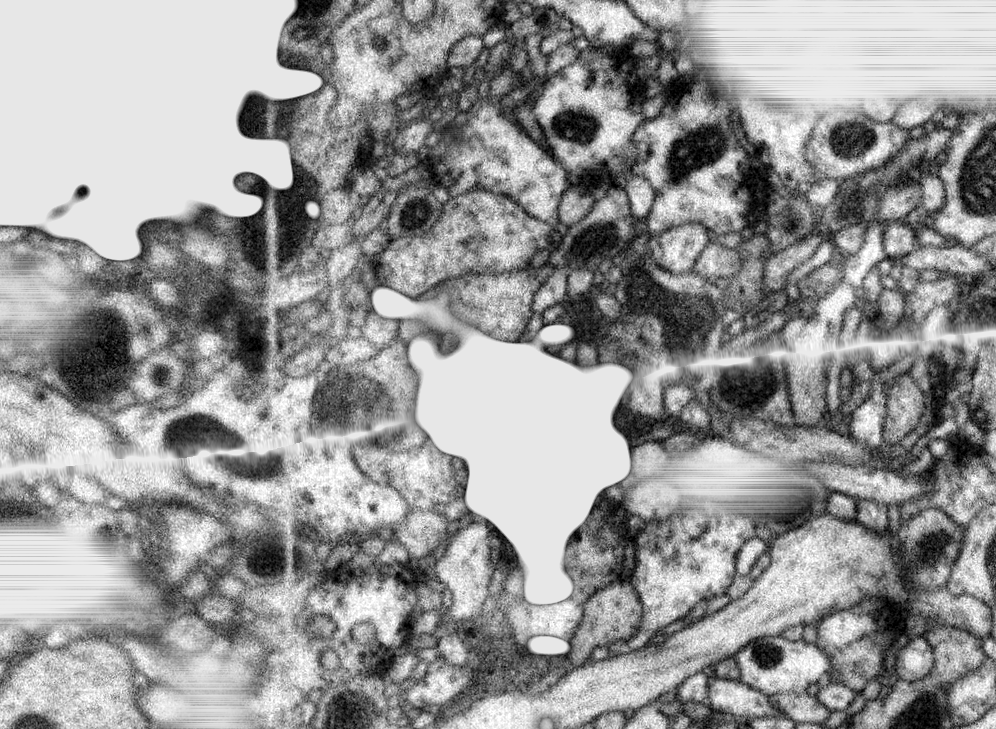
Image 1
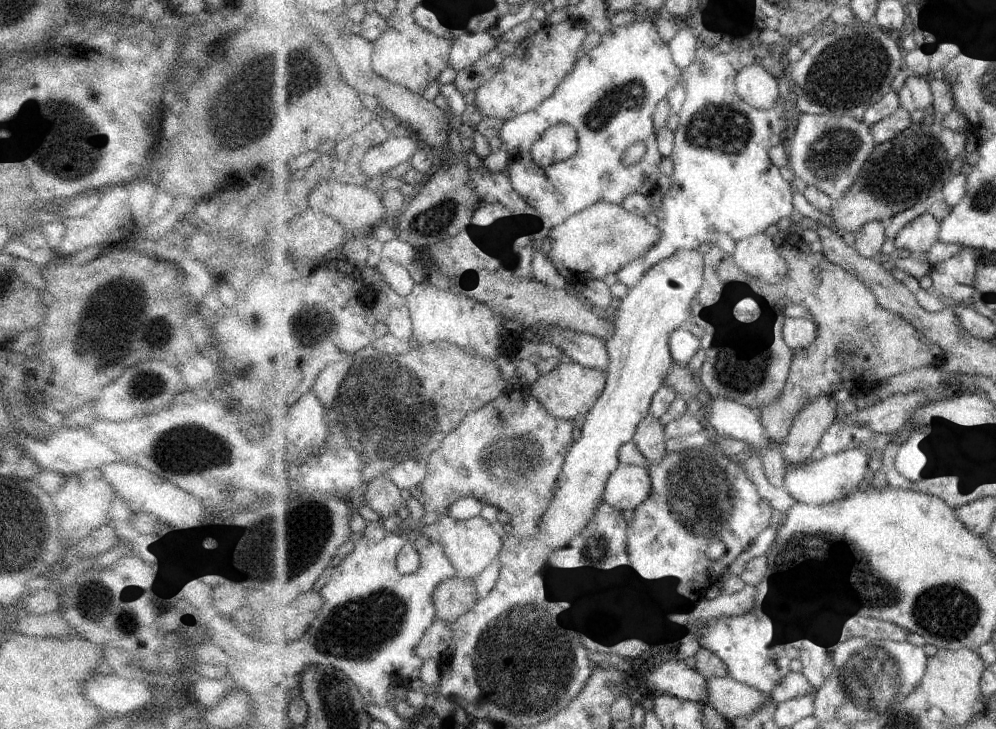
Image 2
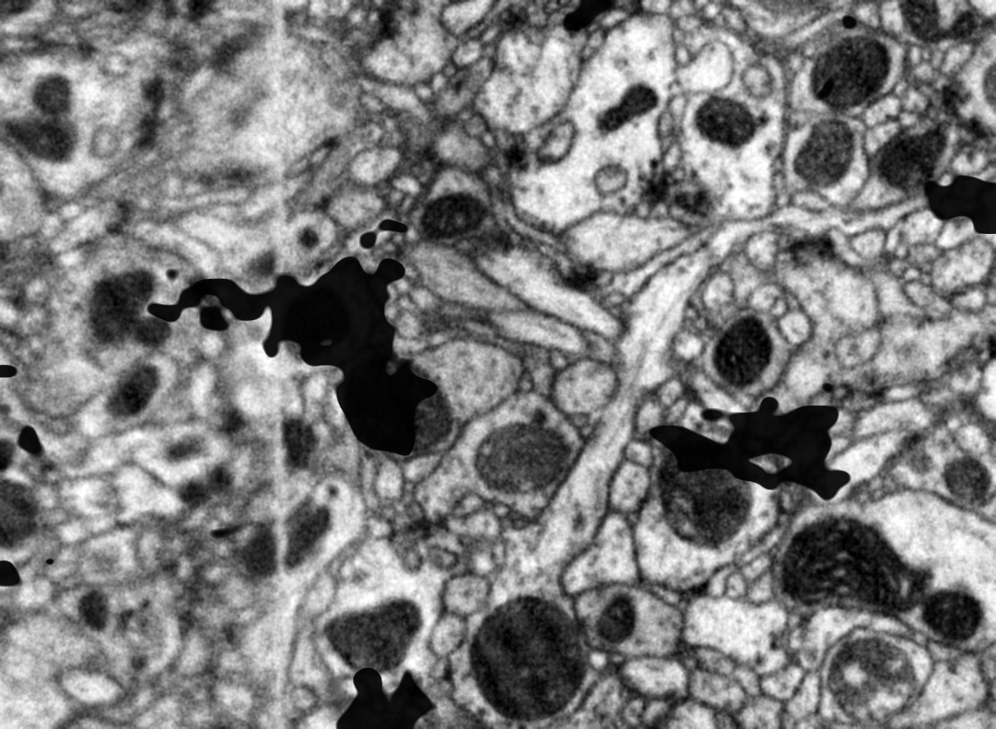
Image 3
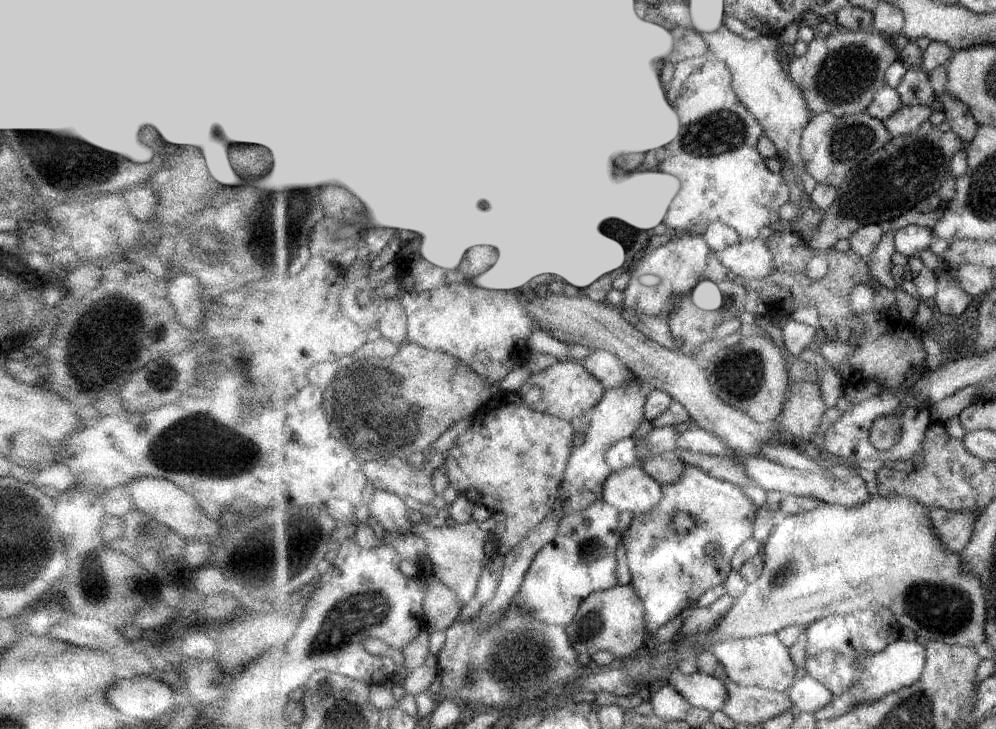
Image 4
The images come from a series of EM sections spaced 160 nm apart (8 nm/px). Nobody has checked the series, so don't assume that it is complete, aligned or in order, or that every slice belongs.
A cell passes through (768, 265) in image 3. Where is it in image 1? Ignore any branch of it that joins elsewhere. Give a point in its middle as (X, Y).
(717, 261)

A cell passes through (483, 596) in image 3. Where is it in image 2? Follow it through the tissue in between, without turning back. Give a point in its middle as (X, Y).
(457, 596)

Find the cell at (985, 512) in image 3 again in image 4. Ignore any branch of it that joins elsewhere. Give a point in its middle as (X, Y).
(956, 530)

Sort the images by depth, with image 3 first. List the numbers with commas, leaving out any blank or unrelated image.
3, 2, 4, 1

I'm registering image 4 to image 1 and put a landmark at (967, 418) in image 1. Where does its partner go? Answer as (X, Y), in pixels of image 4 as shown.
(958, 419)

